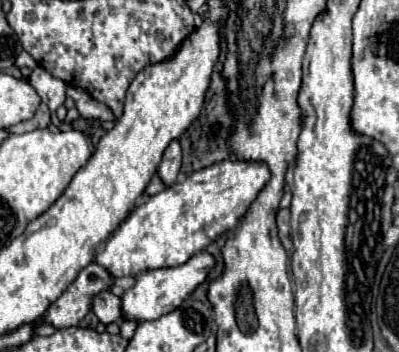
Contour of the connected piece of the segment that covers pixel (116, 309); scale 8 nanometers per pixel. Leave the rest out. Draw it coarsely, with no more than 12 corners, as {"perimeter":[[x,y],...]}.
{"perimeter":[[108,290],[92,298],[92,310],[102,324],[120,316],[120,298]]}

